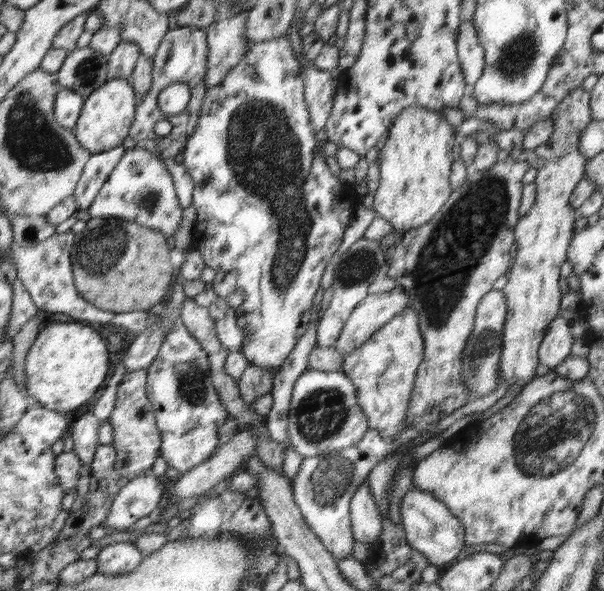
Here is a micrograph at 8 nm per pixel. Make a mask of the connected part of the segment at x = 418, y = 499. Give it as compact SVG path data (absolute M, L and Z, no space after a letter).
M411 488L401 501L401 524L404 527L407 543L422 553L434 566L454 563L464 543L464 527L448 507L431 493Z

